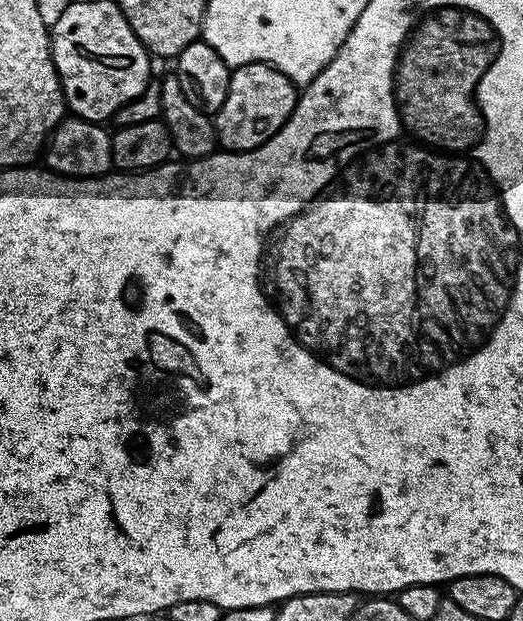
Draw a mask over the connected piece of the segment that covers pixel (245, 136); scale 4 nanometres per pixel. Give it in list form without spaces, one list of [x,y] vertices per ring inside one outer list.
[[[266,62],[234,67],[229,80],[229,96],[225,96],[225,104],[221,104],[221,108],[213,115],[218,145],[227,152],[255,150],[259,146],[264,146],[287,123],[289,116],[295,111],[296,101],[295,83],[288,80],[279,70],[268,66]]]

